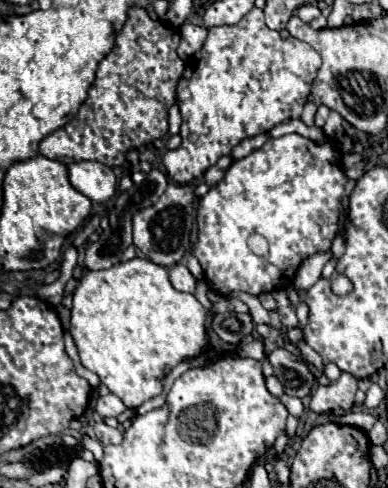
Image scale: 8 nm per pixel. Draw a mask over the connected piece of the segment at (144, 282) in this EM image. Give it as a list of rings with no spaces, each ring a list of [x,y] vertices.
[[[133,258],[117,262],[107,270],[89,270],[81,276],[79,286],[73,292],[69,332],[79,350],[81,364],[95,372],[101,378],[101,384],[119,396],[127,408],[139,408],[149,398],[161,394],[161,380],[165,374],[169,374],[185,358],[199,354],[199,350],[207,344],[205,314],[205,308],[193,294],[179,292],[171,286],[165,266],[153,264],[147,258]]]

